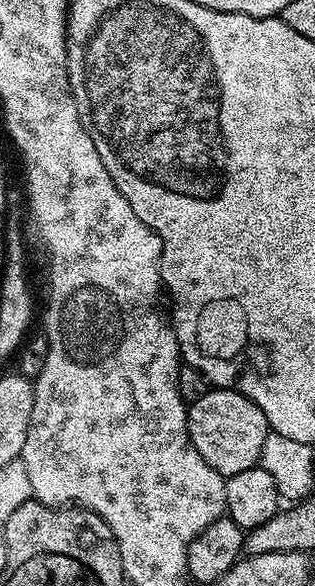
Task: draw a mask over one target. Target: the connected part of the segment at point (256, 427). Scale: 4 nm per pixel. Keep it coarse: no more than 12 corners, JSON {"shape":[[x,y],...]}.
{"shape":[[228,387],[189,404],[196,453],[223,477],[259,466],[271,433]]}

